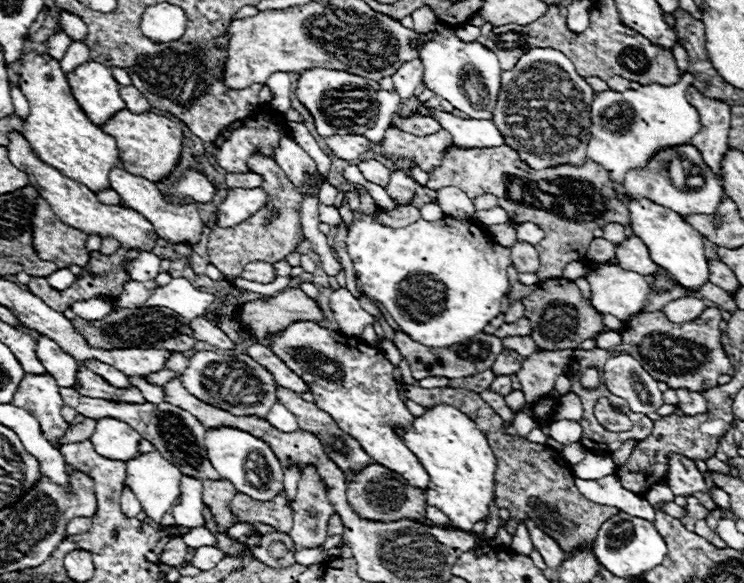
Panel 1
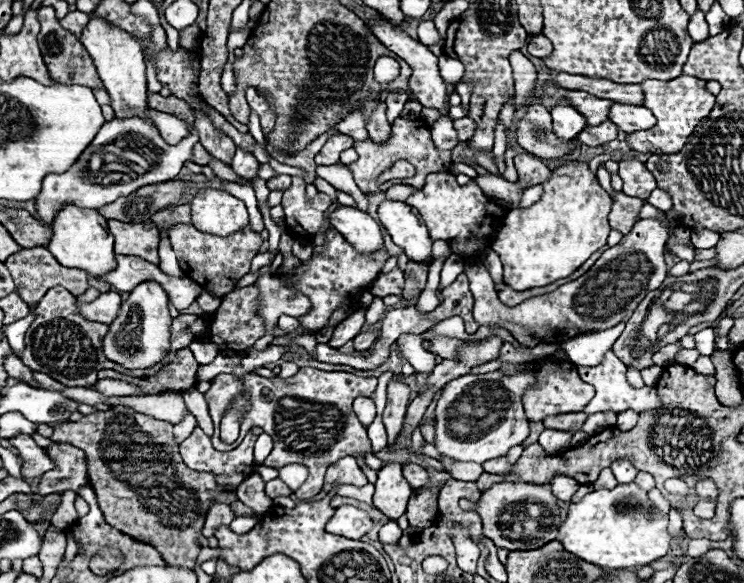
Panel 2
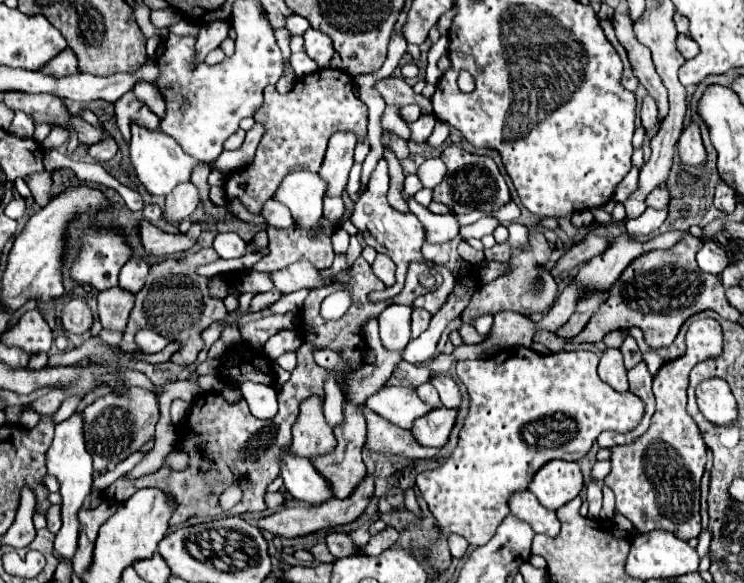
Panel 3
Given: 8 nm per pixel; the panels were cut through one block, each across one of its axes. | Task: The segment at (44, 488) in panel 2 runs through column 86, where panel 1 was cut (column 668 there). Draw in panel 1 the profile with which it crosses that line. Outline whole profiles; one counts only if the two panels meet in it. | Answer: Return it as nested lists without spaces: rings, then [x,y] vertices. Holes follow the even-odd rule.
[[[672,456],[668,464],[666,484],[672,488],[676,496],[694,496],[696,492],[706,492],[708,484],[696,464],[684,456]]]

